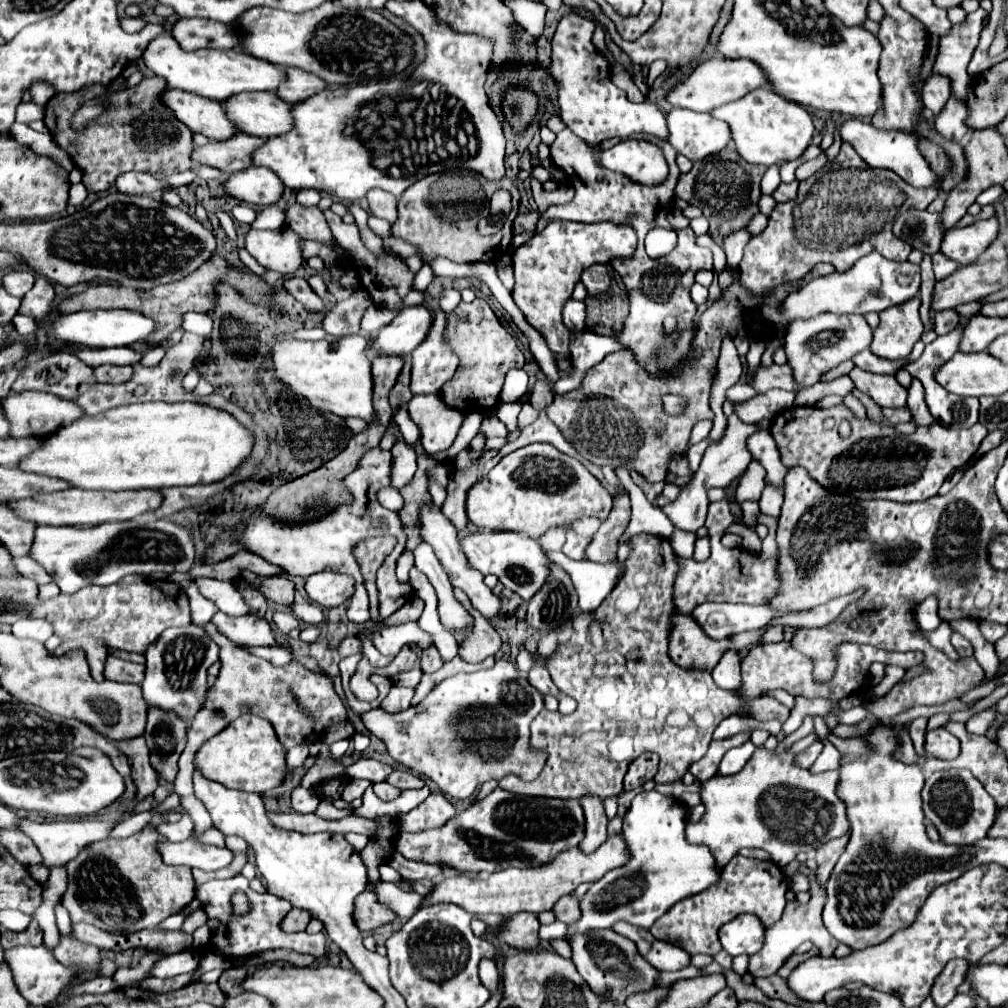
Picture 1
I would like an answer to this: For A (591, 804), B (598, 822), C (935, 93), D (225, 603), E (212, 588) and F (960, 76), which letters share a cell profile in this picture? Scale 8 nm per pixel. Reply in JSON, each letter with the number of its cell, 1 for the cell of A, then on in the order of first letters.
{"A":1,"B":1,"C":2,"D":3,"E":3,"F":4}

